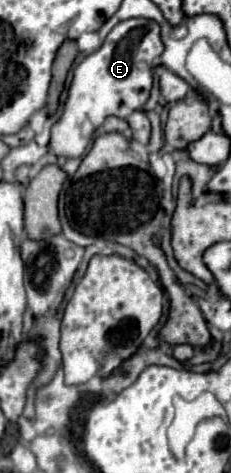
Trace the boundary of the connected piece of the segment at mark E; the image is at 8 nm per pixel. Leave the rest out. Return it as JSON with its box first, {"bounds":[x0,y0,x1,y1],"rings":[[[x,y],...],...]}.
{"bounds":[50,18,164,158],"rings":[[[130,18],[116,24],[106,36],[104,44],[86,56],[74,70],[74,80],[68,90],[64,114],[52,126],[50,150],[56,156],[74,158],[82,156],[94,138],[94,132],[102,126],[108,116],[128,118],[140,110],[150,98],[154,80],[154,66],[164,52],[160,36],[160,24],[146,18]]]}

